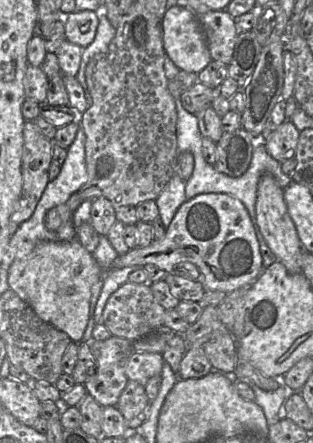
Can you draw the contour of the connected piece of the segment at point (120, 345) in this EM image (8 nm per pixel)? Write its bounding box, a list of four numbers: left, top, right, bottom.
[83,336,135,407]

